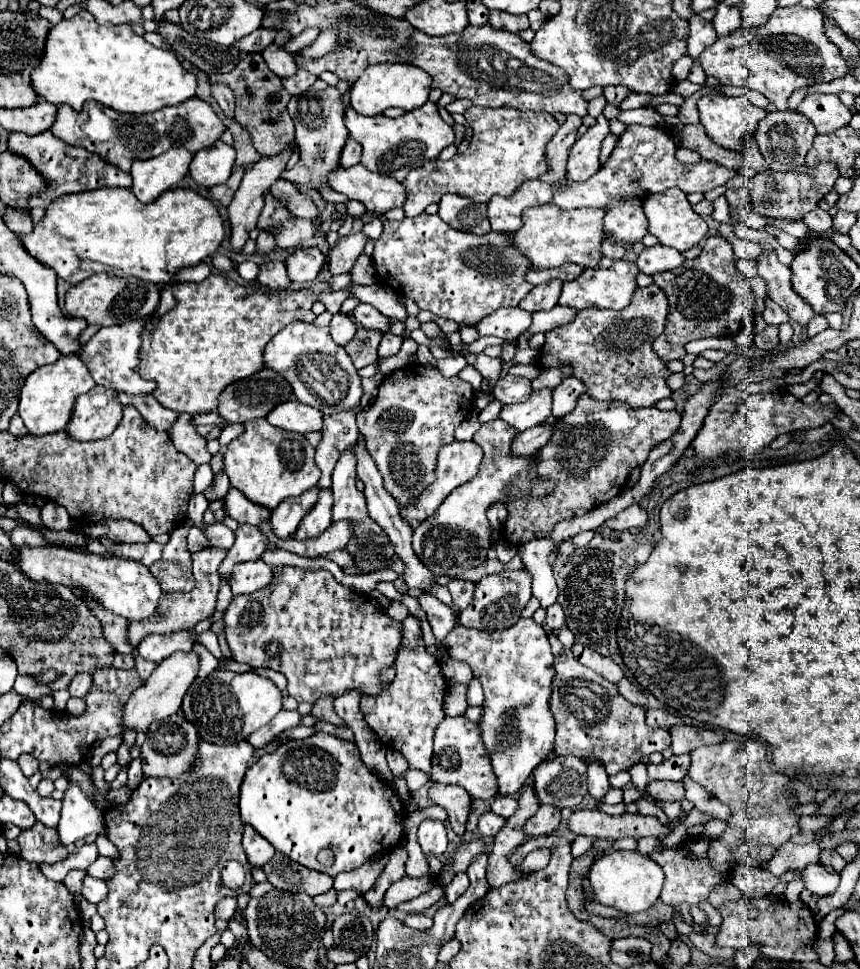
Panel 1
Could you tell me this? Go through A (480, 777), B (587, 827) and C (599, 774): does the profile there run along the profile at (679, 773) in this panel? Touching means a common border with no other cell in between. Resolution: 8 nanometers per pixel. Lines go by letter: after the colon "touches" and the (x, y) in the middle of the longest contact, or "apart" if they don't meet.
A: apart
B: apart
C: apart

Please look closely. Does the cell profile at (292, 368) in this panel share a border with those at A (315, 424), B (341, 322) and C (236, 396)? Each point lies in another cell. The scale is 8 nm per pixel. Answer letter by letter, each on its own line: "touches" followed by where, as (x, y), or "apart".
A: touches (309, 404)
B: touches (333, 339)
C: touches (282, 376)

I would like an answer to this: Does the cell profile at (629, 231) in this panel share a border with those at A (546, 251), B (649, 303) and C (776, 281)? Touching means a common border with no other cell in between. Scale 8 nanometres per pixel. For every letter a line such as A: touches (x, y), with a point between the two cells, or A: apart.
A: touches (587, 207)
B: apart
C: apart

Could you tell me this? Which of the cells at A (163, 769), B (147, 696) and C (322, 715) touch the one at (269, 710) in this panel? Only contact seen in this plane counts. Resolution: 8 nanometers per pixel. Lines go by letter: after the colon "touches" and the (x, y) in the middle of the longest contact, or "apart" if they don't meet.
A: touches (194, 727)
B: touches (185, 692)
C: apart

